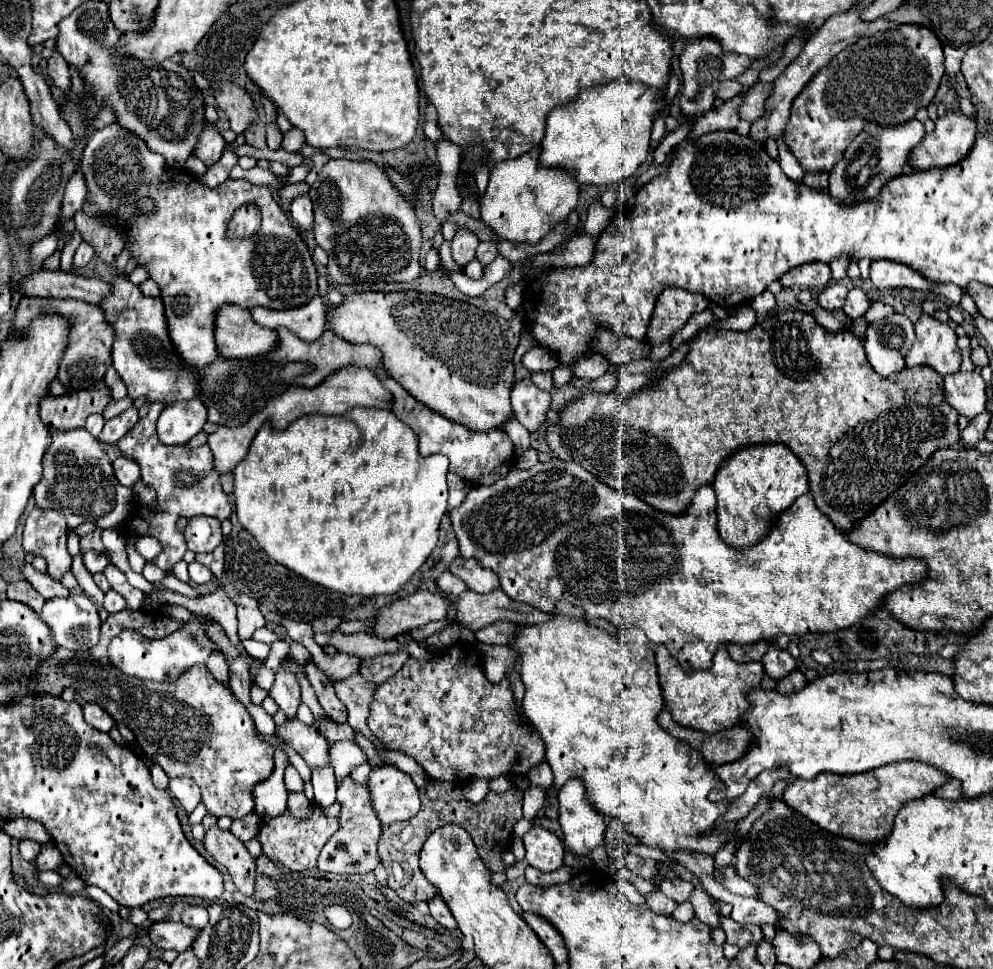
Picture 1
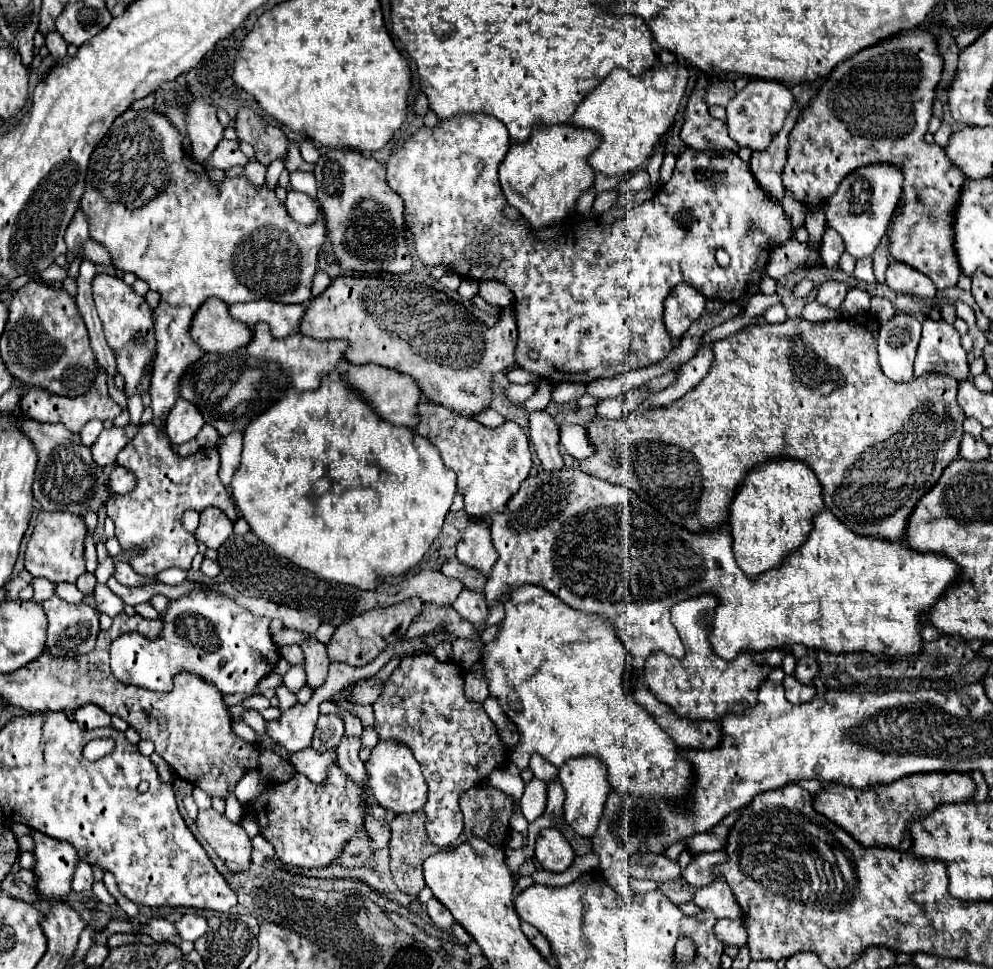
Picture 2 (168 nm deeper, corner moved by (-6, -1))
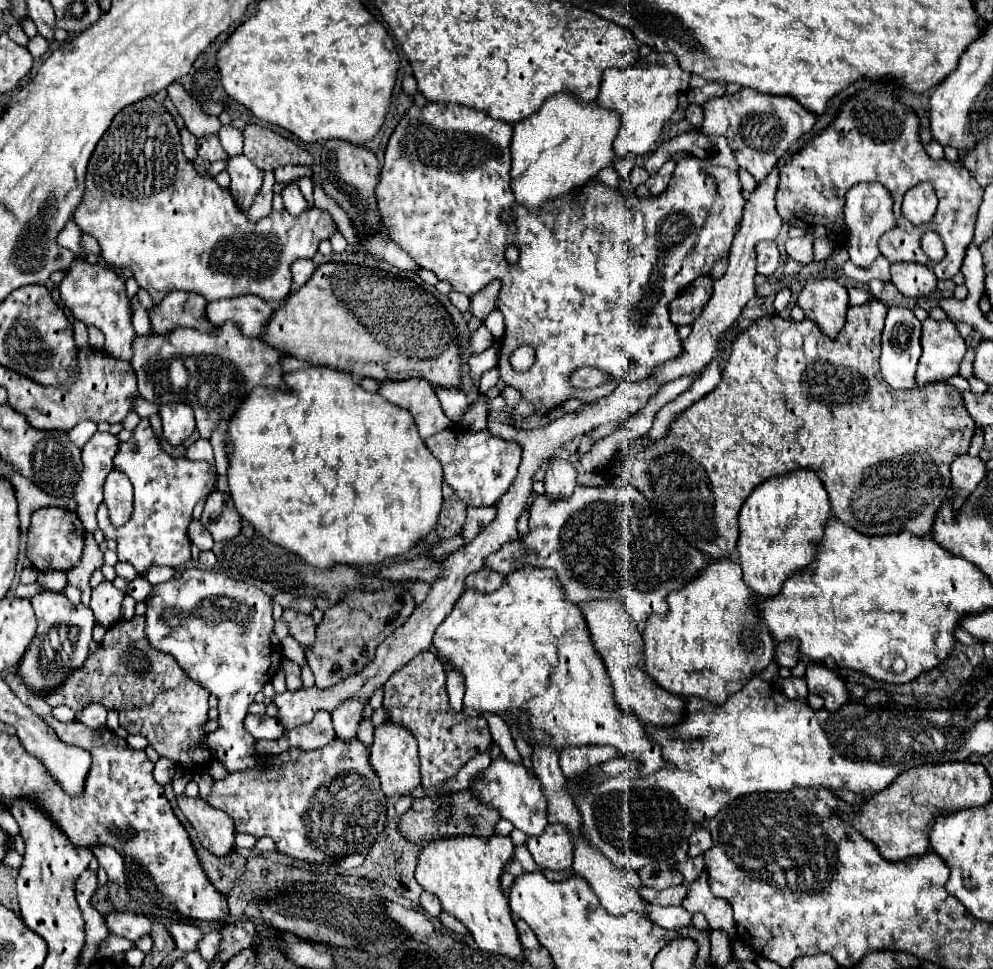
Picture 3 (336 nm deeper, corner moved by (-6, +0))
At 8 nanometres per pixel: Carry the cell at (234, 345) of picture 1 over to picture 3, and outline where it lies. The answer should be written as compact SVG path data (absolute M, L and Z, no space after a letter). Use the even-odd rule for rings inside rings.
M172 291L168 293L162 303L156 303L152 309L148 309L150 327L154 333L174 329L174 327L192 327L210 331L214 325L206 321L206 299L198 297L196 293L188 291Z

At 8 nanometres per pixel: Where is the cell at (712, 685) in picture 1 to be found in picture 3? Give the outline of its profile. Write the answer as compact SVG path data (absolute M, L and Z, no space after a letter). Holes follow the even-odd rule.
M722 557L722 559L716 559L712 561L710 565L706 565L696 579L692 579L688 585L684 585L682 589L678 591L672 591L670 597L666 597L666 603L668 603L668 613L666 615L652 615L648 621L646 621L646 627L642 631L642 637L644 637L644 655L646 655L646 671L648 675L666 691L678 695L678 697L702 697L706 701L710 701L712 705L724 705L724 701L728 699L728 695L736 693L738 689L744 687L742 681L750 681L750 677L756 677L760 675L760 671L774 659L774 639L770 637L770 631L762 619L762 615L758 613L758 607L756 607L756 599L754 599L754 591L750 587L746 587L742 583L742 569L740 569L740 563L728 559L728 557Z

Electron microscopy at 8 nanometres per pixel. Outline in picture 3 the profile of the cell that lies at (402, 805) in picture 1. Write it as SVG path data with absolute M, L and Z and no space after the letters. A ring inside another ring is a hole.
M386 721L374 731L374 743L370 747L370 763L382 781L382 789L384 789L386 797L390 797L394 793L408 795L420 785L418 745L416 745L414 735L404 725Z

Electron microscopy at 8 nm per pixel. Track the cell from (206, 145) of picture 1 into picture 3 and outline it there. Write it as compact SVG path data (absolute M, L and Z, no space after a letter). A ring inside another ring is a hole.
M174 81L166 91L168 91L168 97L172 99L172 103L176 105L178 113L182 115L186 129L190 133L194 133L196 137L202 137L206 133L218 133L218 129L222 127L218 117L206 115L202 111L202 107L186 93L186 89L178 81Z

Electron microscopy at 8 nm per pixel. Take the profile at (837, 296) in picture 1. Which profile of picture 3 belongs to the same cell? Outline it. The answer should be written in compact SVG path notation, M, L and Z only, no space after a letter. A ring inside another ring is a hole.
M836 279L806 281L798 299L796 299L796 305L832 341L846 325L848 293Z

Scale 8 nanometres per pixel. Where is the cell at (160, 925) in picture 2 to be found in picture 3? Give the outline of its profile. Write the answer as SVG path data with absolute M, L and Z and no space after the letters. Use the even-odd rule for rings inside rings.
M114 911L106 915L106 925L110 935L120 935L130 941L138 941L142 935L150 931L152 921L144 915L136 915L130 911Z

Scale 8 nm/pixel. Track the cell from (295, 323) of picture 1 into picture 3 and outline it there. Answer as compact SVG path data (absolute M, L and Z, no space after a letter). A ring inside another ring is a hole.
M232 297L220 299L206 305L206 319L212 325L222 325L224 321L232 321L238 325L242 335L260 337L266 321L274 307L260 297Z

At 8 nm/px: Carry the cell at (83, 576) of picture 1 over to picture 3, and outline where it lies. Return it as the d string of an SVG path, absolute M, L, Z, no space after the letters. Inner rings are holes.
M96 431L82 447L82 469L72 499L76 501L76 513L86 531L98 529L94 513L102 503L102 485L112 471L112 459L118 443L116 435Z

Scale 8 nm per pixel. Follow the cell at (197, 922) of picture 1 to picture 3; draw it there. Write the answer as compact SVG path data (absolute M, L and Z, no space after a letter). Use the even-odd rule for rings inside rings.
M172 923L170 933L174 937L176 949L180 951L196 951L198 943L204 937L202 929L194 929L194 925L178 925L178 923Z

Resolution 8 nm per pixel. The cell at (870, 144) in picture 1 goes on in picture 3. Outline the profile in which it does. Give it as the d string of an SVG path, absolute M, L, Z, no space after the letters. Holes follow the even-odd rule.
M858 183L850 189L846 195L846 209L844 209L844 221L850 229L848 233L848 253L850 261L868 267L880 253L878 253L878 237L880 233L886 233L896 227L896 217L892 213L892 197L886 193L886 189L878 183Z

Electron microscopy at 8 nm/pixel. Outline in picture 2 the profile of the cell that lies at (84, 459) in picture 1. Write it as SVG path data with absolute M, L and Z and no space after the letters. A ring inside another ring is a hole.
M32 418L22 422L26 436L36 444L38 452L38 468L34 482L34 498L40 508L48 512L72 512L76 516L84 516L88 510L98 512L108 500L114 496L108 488L108 478L104 468L98 466L92 458L92 448L84 446L78 434L72 434L62 424L42 424Z

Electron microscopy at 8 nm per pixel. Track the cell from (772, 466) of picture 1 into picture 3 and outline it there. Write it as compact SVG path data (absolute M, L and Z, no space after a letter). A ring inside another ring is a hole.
M808 469L772 477L760 483L740 511L738 553L742 581L760 597L778 595L784 581L806 569L816 559L816 549L830 519L830 501L822 481Z

